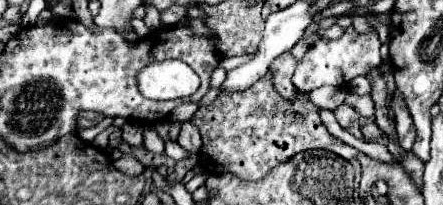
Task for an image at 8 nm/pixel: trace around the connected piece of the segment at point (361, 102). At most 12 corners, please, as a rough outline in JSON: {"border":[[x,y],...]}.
{"border":[[349,92],[345,104],[353,106],[363,118],[375,116],[369,94]]}

